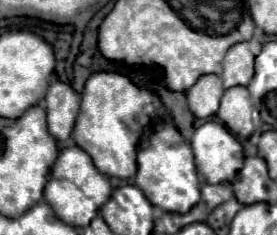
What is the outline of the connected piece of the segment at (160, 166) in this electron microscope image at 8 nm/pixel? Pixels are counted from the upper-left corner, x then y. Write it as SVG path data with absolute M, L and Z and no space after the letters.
M154 122L142 136L138 146L138 174L136 186L146 194L146 198L166 210L176 214L186 214L200 200L200 180L194 166L192 148L186 144L182 134L170 122Z

